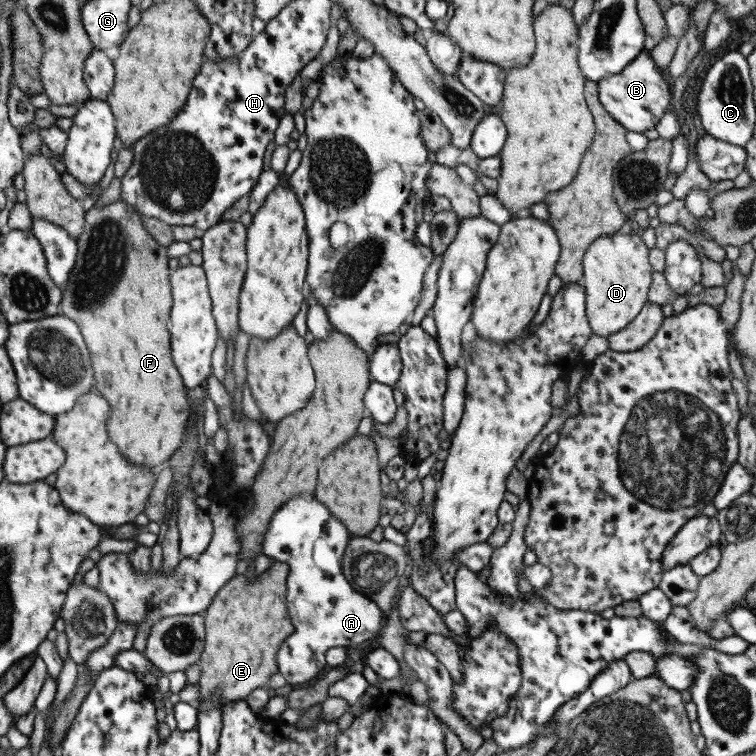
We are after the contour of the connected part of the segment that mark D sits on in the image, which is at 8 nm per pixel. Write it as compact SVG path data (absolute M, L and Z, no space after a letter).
M612 233L594 240L584 253L581 284L586 293L586 314L593 335L610 337L624 329L649 301L647 296L653 283L654 271L648 263L648 247L636 233Z

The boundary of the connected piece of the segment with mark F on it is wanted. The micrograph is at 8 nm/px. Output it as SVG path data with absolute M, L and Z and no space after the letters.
M122 199L85 212L84 232L77 238L77 261L65 283L59 310L80 326L88 344L96 372L96 388L112 406L106 426L110 440L114 440L130 462L152 466L154 473L180 446L191 411L187 387L170 356L169 323L173 298L167 247L150 236L141 217Z

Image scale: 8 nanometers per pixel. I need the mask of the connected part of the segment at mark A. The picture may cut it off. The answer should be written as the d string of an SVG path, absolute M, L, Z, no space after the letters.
M295 496L273 514L263 536L262 550L270 558L288 563L286 608L294 632L277 652L279 673L289 684L308 682L326 664L326 651L334 646L360 646L380 629L384 613L367 596L354 590L342 573L342 555L352 535L314 496Z

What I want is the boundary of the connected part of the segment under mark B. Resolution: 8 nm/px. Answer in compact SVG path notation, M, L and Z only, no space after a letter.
M643 50L622 72L597 82L599 99L604 108L627 132L645 133L656 129L670 106L672 80L652 59L650 51Z

